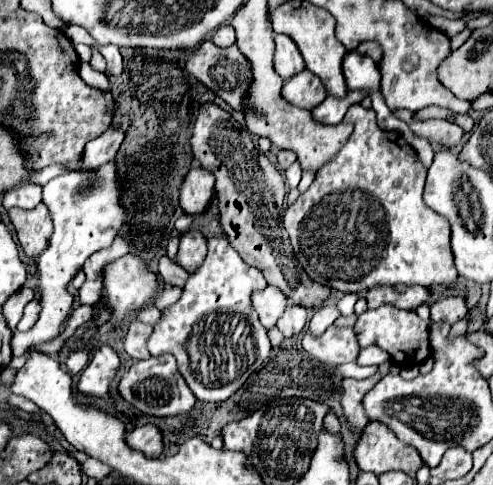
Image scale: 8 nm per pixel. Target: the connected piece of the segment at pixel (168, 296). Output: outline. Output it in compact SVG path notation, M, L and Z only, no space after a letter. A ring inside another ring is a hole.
M167 287L167 289L163 289L157 297L155 297L155 307L159 307L159 309L167 309L167 307L171 307L171 303L175 303L175 299L179 299L179 295L181 295L181 289L179 287Z

